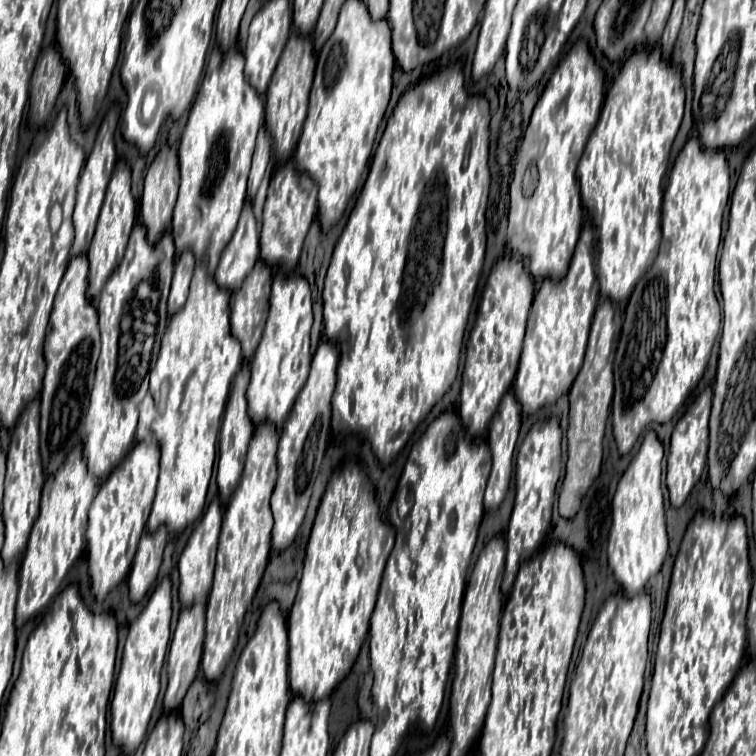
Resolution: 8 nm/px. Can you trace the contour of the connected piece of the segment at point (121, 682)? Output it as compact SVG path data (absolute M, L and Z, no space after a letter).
M162 577L162 581L152 591L142 613L130 623L128 637L122 653L120 673L114 685L112 697L112 737L126 753L132 753L144 739L148 721L152 717L152 709L156 705L156 697L160 691L160 671L164 663L164 655L170 639L170 619L172 619L172 599L170 599L170 579Z

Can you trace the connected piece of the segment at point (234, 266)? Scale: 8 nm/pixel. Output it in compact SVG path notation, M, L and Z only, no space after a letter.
M244 203L244 209L238 219L238 227L222 251L218 269L216 269L216 283L222 289L236 291L244 277L250 273L258 259L258 223L252 213L252 203Z

